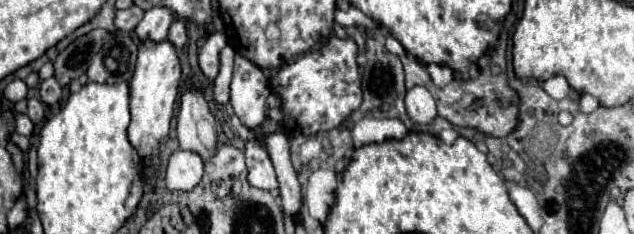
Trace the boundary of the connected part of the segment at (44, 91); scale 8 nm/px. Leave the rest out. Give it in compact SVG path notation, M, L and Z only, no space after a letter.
M46 78L40 82L40 96L42 96L42 102L44 104L56 104L60 98L62 98L62 88L60 84L56 82L56 78Z

